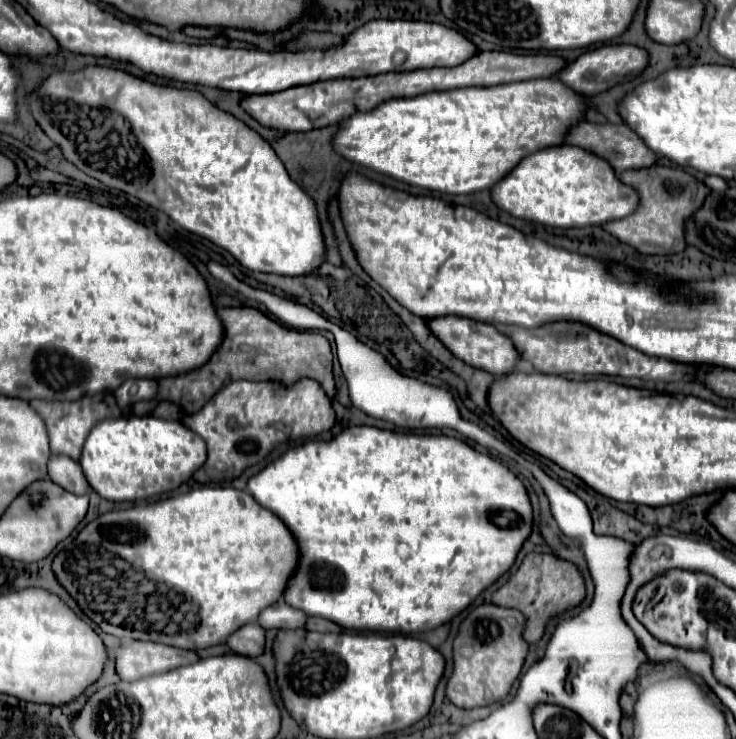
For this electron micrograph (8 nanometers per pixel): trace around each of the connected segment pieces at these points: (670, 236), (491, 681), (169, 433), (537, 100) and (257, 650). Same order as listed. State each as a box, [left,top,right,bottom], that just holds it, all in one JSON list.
[[601,165,709,255],[445,603,527,709],[79,417,207,501],[333,79,583,193],[225,623,265,657]]

